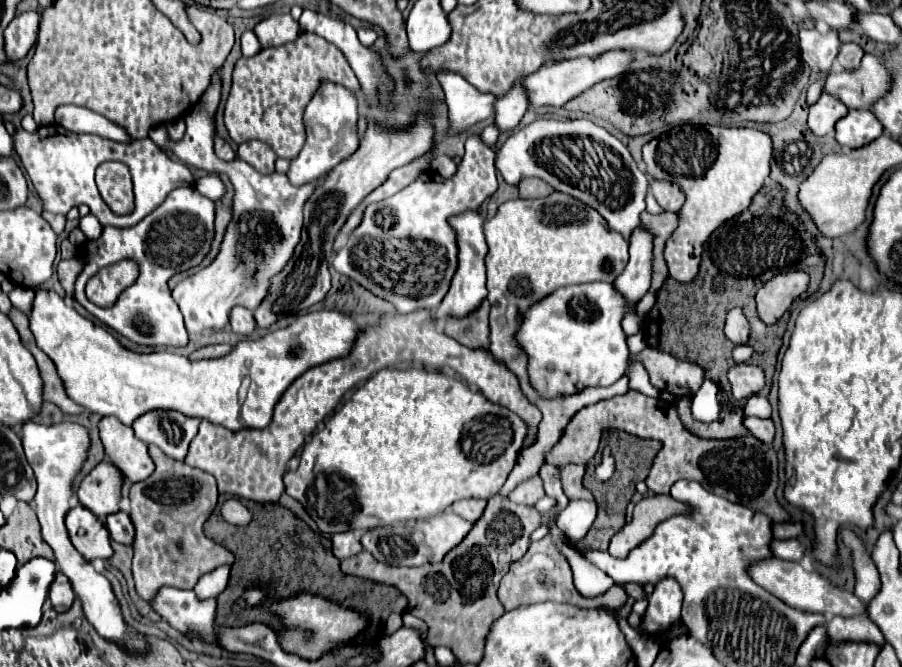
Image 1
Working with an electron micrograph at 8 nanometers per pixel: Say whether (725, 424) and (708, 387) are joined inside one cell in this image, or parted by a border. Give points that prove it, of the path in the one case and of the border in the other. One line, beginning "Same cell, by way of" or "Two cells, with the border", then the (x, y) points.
Two cells, with the border (692, 397), (691, 410), (694, 419), (705, 424), (712, 423), (712, 421), (716, 421), (719, 417), (720, 401)

